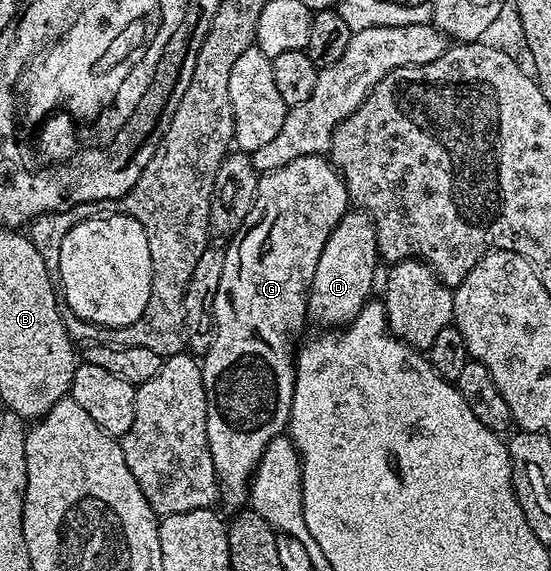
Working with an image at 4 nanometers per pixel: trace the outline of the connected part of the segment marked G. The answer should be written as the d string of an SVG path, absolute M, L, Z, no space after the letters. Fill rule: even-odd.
M324 155L298 157L294 161L290 161L290 165L282 165L278 169L266 171L260 175L260 184L256 190L256 200L252 209L255 213L248 215L244 224L240 226L240 230L231 236L229 243L232 244L223 248L222 278L218 280L218 293L214 293L214 305L212 306L212 320L216 323L216 332L210 349L203 352L200 369L206 389L206 441L210 445L210 455L214 457L216 481L220 485L219 502L232 507L231 509L243 508L249 502L250 484L253 475L256 474L256 466L260 463L262 453L266 453L266 447L270 445L270 441L274 441L274 437L285 434L288 418L292 412L296 385L296 360L294 346L292 347L292 335L298 334L308 319L308 293L312 289L314 269L318 269L318 257L322 257L322 249L326 249L326 241L330 237L330 233L334 233L338 221L342 221L342 217L350 209L348 187L331 158Z

